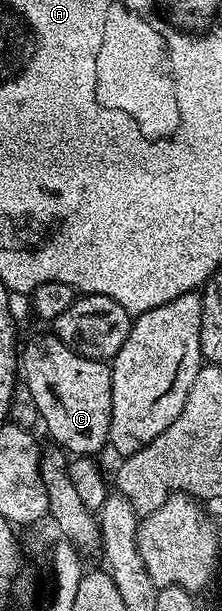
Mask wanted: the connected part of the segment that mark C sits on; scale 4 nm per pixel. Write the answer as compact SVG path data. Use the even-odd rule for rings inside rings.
M54 334L36 336L28 345L23 345L18 356L18 364L22 369L22 384L28 387L28 396L36 407L38 415L44 419L48 432L55 443L73 457L91 456L106 448L108 432L112 421L112 369L103 360L91 360L70 350Z

